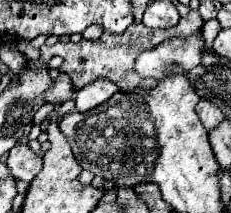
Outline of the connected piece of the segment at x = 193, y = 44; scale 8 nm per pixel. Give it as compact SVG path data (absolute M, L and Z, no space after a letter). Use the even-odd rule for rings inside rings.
M192 36L192 38L170 38L164 40L162 44L144 50L134 66L140 78L154 78L160 80L164 78L168 64L178 62L184 66L184 70L192 70L194 66L200 64L200 52L204 48L204 42L200 36Z

